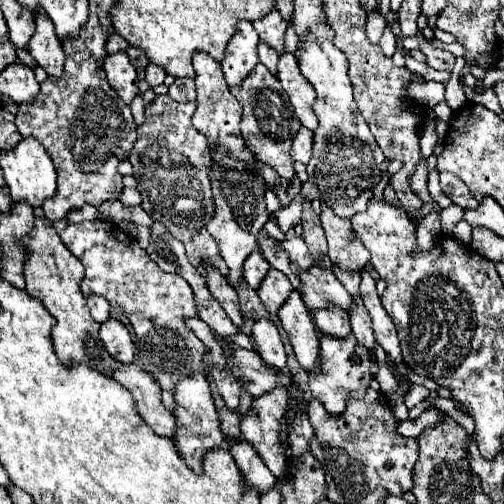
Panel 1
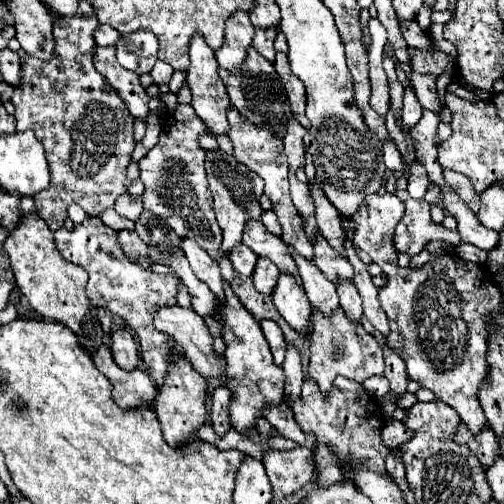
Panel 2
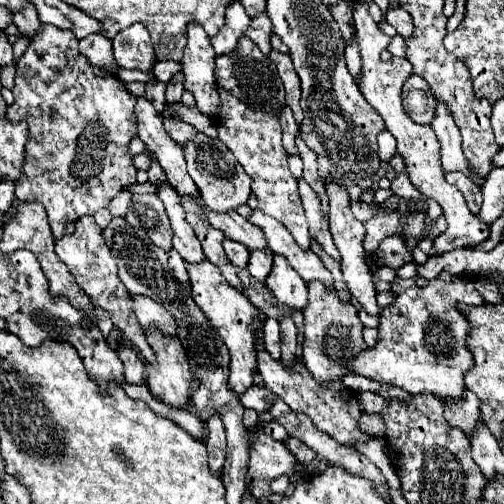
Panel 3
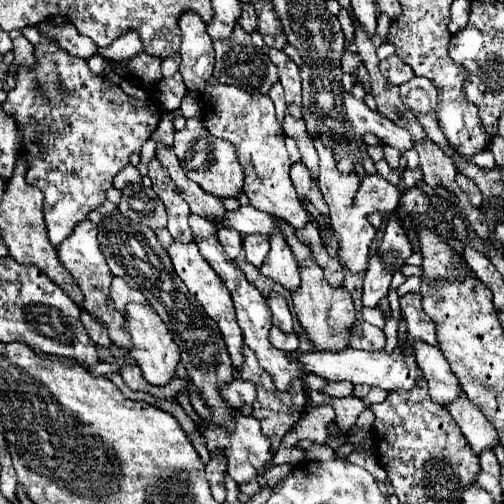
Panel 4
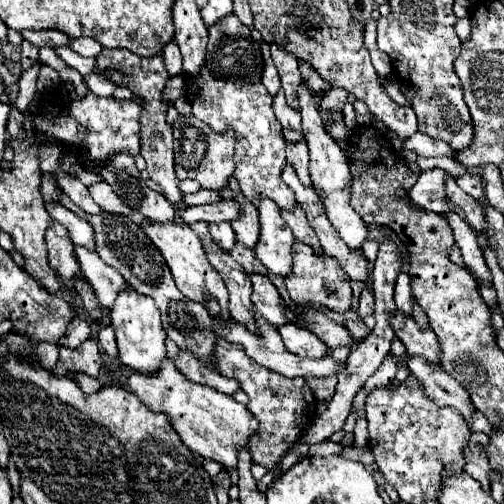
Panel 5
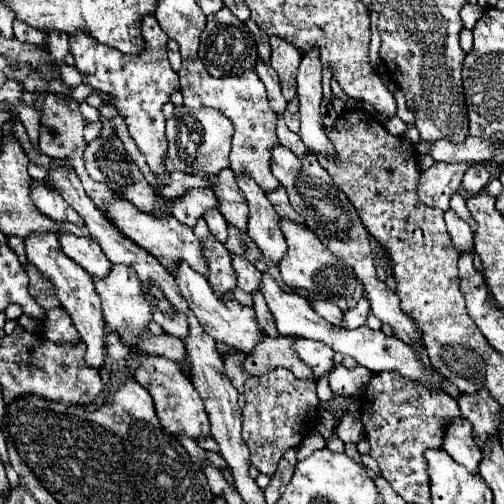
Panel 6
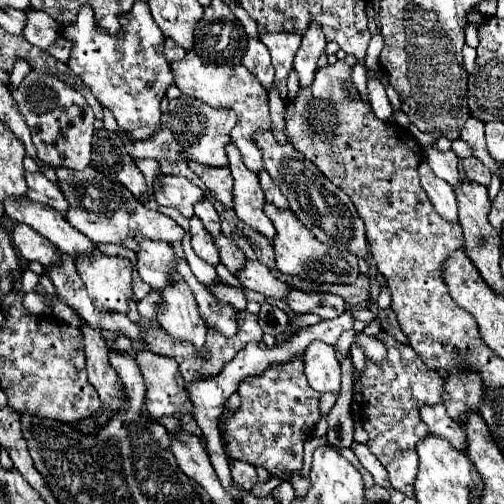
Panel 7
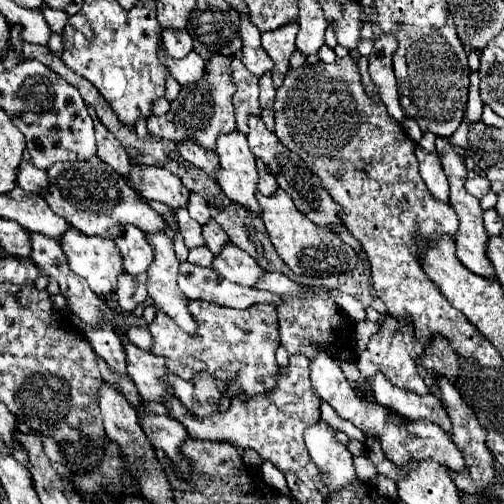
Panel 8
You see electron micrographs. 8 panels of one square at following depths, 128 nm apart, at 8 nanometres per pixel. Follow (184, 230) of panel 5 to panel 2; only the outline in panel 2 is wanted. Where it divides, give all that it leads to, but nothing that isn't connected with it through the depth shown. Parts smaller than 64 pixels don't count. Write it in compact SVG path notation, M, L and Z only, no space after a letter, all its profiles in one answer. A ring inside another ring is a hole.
M224 282L224 292L226 292L226 304L222 304L224 316L220 316L220 324L224 326L224 340L228 344L226 362L228 362L228 376L232 376L232 384L228 384L228 388L232 388L234 392L230 422L234 430L248 434L248 430L256 430L256 420L264 418L264 408L282 402L284 372L280 366L274 364L272 354L268 350L268 342L260 332L260 324L240 304L228 282Z

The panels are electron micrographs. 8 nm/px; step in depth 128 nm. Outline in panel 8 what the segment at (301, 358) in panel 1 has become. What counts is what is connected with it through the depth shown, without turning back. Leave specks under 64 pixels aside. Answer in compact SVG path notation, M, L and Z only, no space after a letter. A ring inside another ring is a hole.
M240 132L220 136L216 144L220 158L220 188L234 204L240 204L254 216L262 216L262 208L256 200L258 172L254 156L246 144L246 136Z

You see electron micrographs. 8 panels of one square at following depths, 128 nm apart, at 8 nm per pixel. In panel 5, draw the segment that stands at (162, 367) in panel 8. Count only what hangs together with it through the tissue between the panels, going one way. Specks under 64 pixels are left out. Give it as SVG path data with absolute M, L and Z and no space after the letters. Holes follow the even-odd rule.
M166 360L164 368L156 376L144 376L142 372L134 372L128 378L128 388L154 412L166 412L170 422L182 442L196 454L208 460L220 462L226 470L236 470L238 466L238 452L250 446L250 440L258 428L256 416L238 404L232 396L220 394L212 388L200 386L188 380L172 360Z

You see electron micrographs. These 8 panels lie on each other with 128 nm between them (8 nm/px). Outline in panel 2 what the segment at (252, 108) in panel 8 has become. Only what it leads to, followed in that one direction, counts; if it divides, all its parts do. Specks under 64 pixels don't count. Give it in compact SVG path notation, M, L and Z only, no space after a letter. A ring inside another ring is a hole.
M236 108L228 110L228 122L230 122L230 140L234 144L234 156L236 160L240 160L242 164L246 164L252 172L256 172L264 182L264 194L272 200L272 210L276 212L280 224L282 224L282 240L290 246L296 248L296 252L300 256L304 256L306 260L312 260L314 252L312 252L312 244L308 242L304 228L302 228L302 218L298 214L298 210L292 204L292 198L288 194L288 164L284 160L284 148L282 142L276 140L274 136L270 136L270 132L266 128L256 128L254 124L250 124L248 120L244 120L240 116L240 112L236 112Z

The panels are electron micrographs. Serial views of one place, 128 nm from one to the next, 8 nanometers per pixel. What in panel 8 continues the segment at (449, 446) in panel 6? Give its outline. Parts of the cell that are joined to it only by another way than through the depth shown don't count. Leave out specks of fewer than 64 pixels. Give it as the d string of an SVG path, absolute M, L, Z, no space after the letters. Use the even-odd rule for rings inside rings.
M380 374L374 376L372 388L374 388L374 396L376 396L378 404L390 406L392 410L400 412L402 416L406 416L410 420L430 420L430 422L438 424L444 432L452 430L452 420L450 420L448 412L444 410L440 400L434 398L432 394L418 396L414 392L396 388Z

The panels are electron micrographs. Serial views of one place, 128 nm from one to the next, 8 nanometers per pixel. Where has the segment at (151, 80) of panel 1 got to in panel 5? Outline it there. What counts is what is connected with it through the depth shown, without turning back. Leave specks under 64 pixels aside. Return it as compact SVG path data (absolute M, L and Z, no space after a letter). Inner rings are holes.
M176 42L168 44L168 48L164 48L162 52L164 56L164 62L166 62L166 70L170 76L176 76L176 74L182 74L182 56L180 56L180 48Z

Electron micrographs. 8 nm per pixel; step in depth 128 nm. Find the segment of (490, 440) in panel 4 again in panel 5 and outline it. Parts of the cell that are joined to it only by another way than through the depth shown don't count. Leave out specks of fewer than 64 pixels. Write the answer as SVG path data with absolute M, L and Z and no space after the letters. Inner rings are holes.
M408 356L408 368L410 374L424 384L424 390L428 390L428 396L438 406L456 408L468 424L472 422L476 406L472 404L468 392L456 380L452 380L452 376L448 376L442 368L432 368L432 364L420 360L420 356Z

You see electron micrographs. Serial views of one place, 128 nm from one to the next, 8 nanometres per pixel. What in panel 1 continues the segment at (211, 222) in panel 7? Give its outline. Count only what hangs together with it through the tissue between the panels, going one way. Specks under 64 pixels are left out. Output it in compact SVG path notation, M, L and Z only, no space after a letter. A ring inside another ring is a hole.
M252 252L252 256L248 256L248 260L244 260L244 280L254 290L260 288L268 270L270 270L270 264L264 260L264 256L260 252Z

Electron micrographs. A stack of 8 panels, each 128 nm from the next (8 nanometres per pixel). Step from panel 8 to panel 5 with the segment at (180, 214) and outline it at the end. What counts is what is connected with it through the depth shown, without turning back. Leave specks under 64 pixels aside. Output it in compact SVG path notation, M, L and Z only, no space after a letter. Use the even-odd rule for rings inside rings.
M196 222L190 226L198 238L202 240L204 252L210 260L210 264L220 272L226 288L228 288L228 296L230 296L230 316L234 322L244 324L252 334L258 334L256 328L256 320L252 314L252 282L248 278L248 274L242 270L242 266L228 254L224 252L212 238L208 232L208 224L204 222Z

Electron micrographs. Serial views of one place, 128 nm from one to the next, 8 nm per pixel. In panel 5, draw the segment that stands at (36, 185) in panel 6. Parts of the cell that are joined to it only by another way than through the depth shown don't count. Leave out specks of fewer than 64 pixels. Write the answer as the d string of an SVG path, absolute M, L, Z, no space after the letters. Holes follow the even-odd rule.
M46 204L46 210L50 212L50 216L54 220L58 220L60 224L64 224L64 228L70 234L70 240L74 244L74 248L82 246L88 250L96 250L96 240L94 240L94 228L88 220L78 218L74 212L70 212L68 208L60 206L60 204Z

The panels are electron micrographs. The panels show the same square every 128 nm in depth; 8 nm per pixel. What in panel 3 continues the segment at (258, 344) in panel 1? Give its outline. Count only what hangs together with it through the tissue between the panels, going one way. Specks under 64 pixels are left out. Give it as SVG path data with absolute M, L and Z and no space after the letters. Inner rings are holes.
M274 318L264 320L264 344L274 360L280 360L280 324Z

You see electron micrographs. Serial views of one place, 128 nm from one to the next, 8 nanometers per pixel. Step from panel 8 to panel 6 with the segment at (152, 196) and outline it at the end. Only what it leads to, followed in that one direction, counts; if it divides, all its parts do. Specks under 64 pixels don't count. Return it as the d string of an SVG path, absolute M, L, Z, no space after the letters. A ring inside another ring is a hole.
M188 190L178 202L176 202L176 212L172 212L172 216L176 216L182 224L186 226L194 226L198 222L198 218L202 218L208 210L216 210L218 208L218 198L212 190Z

